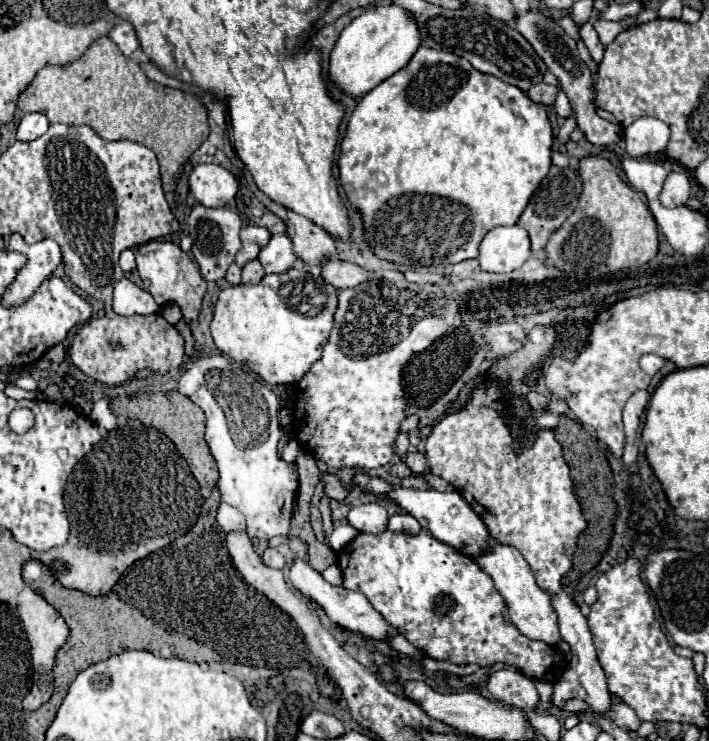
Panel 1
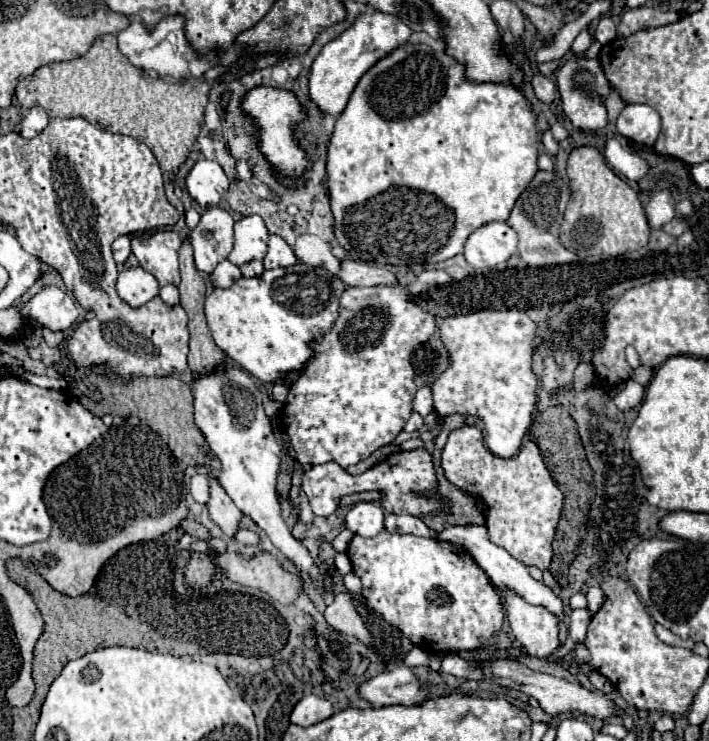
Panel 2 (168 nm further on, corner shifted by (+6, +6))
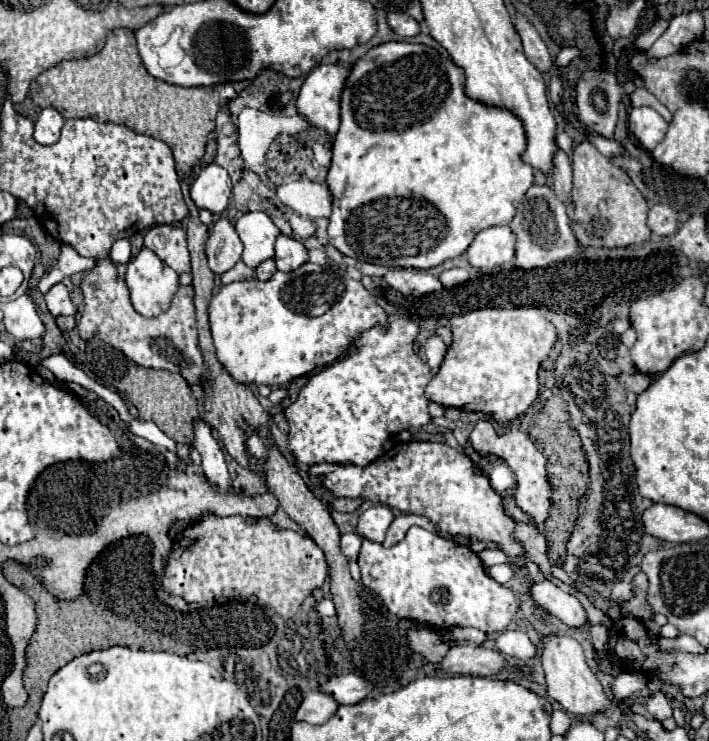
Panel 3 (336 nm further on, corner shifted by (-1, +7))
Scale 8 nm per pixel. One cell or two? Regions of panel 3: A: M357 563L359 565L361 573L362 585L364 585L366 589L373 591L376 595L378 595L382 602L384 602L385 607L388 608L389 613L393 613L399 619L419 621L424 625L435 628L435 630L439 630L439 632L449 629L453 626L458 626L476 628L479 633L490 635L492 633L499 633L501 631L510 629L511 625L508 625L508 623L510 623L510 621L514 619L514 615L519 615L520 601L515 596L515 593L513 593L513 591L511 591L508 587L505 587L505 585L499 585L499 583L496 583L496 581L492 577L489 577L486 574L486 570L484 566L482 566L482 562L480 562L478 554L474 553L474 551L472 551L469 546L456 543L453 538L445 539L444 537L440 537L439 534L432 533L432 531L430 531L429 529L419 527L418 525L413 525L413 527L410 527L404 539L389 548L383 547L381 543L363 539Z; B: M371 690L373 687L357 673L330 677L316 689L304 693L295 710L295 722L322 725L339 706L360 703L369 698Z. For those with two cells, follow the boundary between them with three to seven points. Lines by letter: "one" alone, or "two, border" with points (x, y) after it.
A: one
B: two, border (315, 689), (326, 692), (339, 705)

